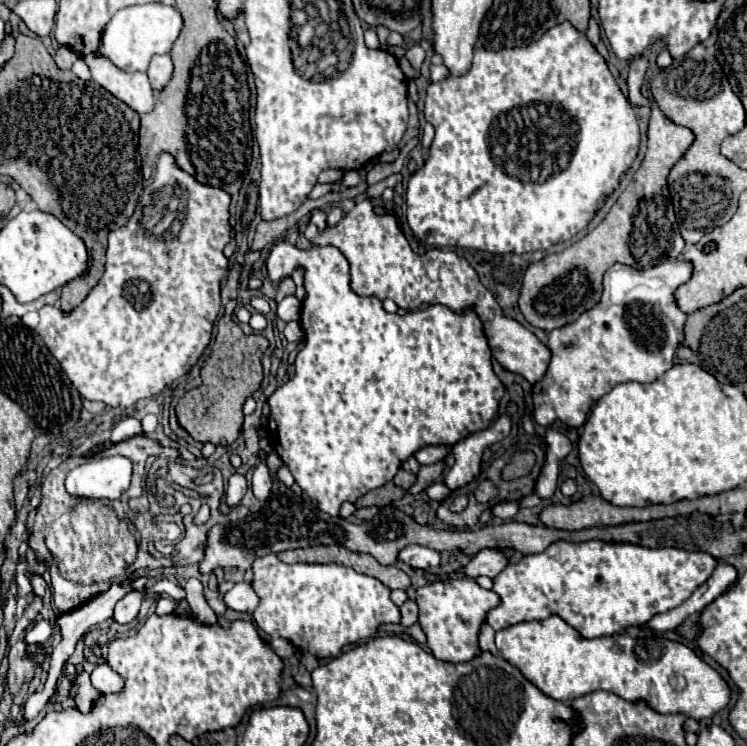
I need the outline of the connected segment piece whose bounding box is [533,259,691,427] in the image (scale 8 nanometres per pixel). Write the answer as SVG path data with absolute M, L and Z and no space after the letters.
M683 259L665 261L645 271L637 271L629 265L613 265L603 277L603 295L601 301L589 313L583 313L573 325L565 329L553 329L549 333L549 351L551 361L545 377L533 385L533 405L535 421L543 427L549 427L555 421L579 427L585 423L591 407L599 397L609 393L615 385L637 381L651 383L659 379L667 369L673 367L673 357L677 347L683 343L683 325L685 313L675 305L673 291L691 277L691 265Z

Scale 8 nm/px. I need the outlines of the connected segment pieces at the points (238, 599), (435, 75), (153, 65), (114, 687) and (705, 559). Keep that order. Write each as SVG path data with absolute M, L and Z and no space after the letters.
M237 583L231 591L225 593L225 605L235 611L247 611L253 613L259 605L259 595L251 587L251 583Z
M433 54L432 57L437 57L437 59L433 59L431 64L431 75L429 75L431 81L435 83L447 79L451 73L449 73L449 69L443 64L442 58L437 54Z
M157 55L151 59L149 69L147 69L147 77L149 77L151 87L155 91L161 91L169 83L171 73L173 73L173 63L171 63L169 55Z
M101 665L91 673L91 683L99 693L105 693L105 695L121 693L125 687L125 679L119 673L115 673L111 667L101 669Z
M557 541L543 553L525 555L519 563L507 565L503 573L493 579L493 591L499 595L501 603L487 613L487 623L499 631L521 621L559 615L585 639L621 633L631 627L643 627L653 615L681 605L699 585L707 581L715 565L715 557L709 557L707 553L689 553L685 549L645 549L639 545L609 545L603 541Z

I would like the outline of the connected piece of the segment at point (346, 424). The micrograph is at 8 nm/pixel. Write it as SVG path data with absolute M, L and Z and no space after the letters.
M287 241L277 243L267 259L267 275L273 283L279 283L281 279L287 277L287 273L291 275L295 271L295 267L303 269L303 287L305 287L305 299L301 303L301 329L305 333L305 345L297 355L295 361L295 375L291 381L287 381L285 385L277 387L269 397L267 403L271 407L269 413L269 445L277 451L277 455L283 459L283 463L289 467L289 471L293 473L295 481L299 483L299 487L317 501L319 509L337 517L339 509L345 501L355 503L359 497L363 497L367 491L377 489L385 483L389 483L397 469L401 467L401 463L405 463L415 451L419 451L425 445L455 445L457 441L465 439L467 435L487 429L493 421L493 417L497 415L499 409L499 401L505 393L503 383L499 381L499 377L493 371L493 363L491 363L491 349L487 345L487 339L483 335L483 327L481 321L477 319L477 315L473 311L467 311L465 315L457 315L453 311L449 311L443 305L431 305L423 311L407 311L405 315L397 315L397 313L387 313L383 309L383 303L375 297L359 297L357 293L351 291L349 287L349 263L345 259L345 255L337 249L337 247L311 247L311 249L299 249Z

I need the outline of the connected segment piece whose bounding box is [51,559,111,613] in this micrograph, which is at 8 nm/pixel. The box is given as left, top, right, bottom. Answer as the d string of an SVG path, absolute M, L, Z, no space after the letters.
M51 559L51 587L53 587L53 601L61 613L67 613L97 593L107 591L111 584L108 583L73 583L71 579L59 573L57 563Z

